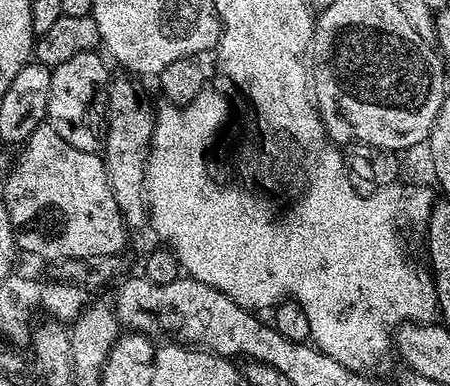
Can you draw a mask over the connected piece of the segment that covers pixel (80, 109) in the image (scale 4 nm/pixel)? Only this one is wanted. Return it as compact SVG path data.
M92 50L76 53L76 57L64 61L64 65L50 72L52 93L48 93L47 120L50 127L56 129L68 145L76 145L76 149L98 153L106 146L106 102L112 78L110 70L101 54Z

